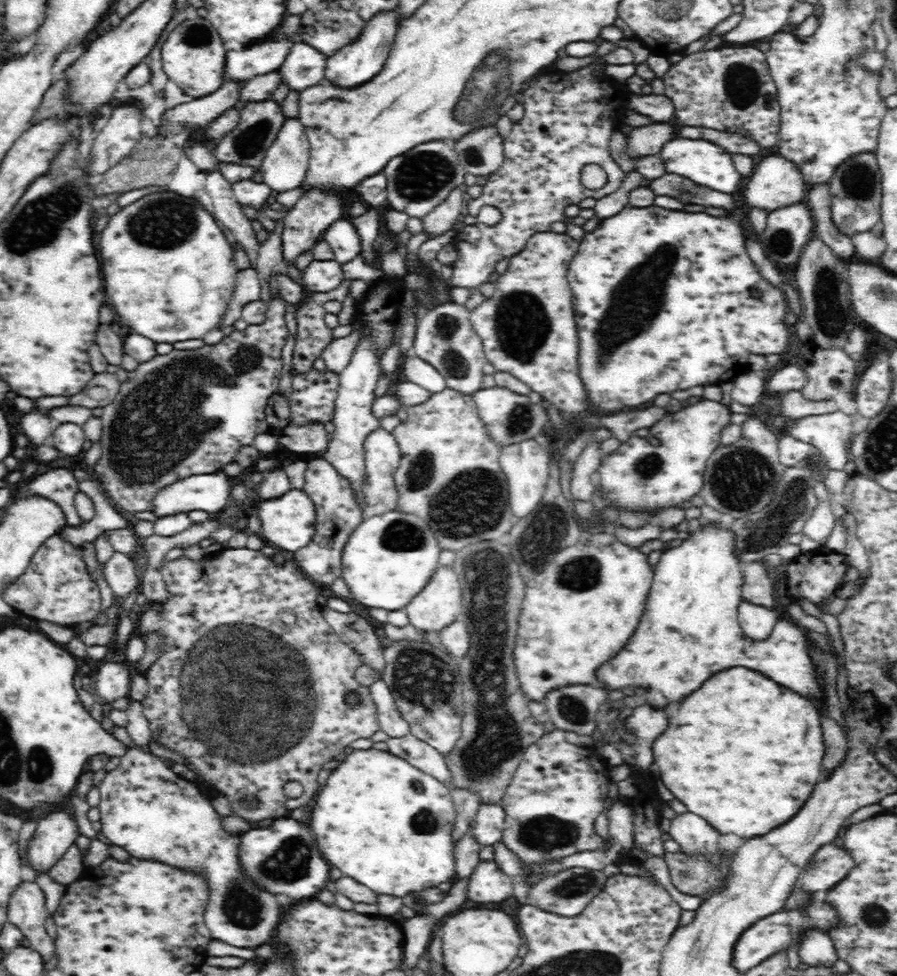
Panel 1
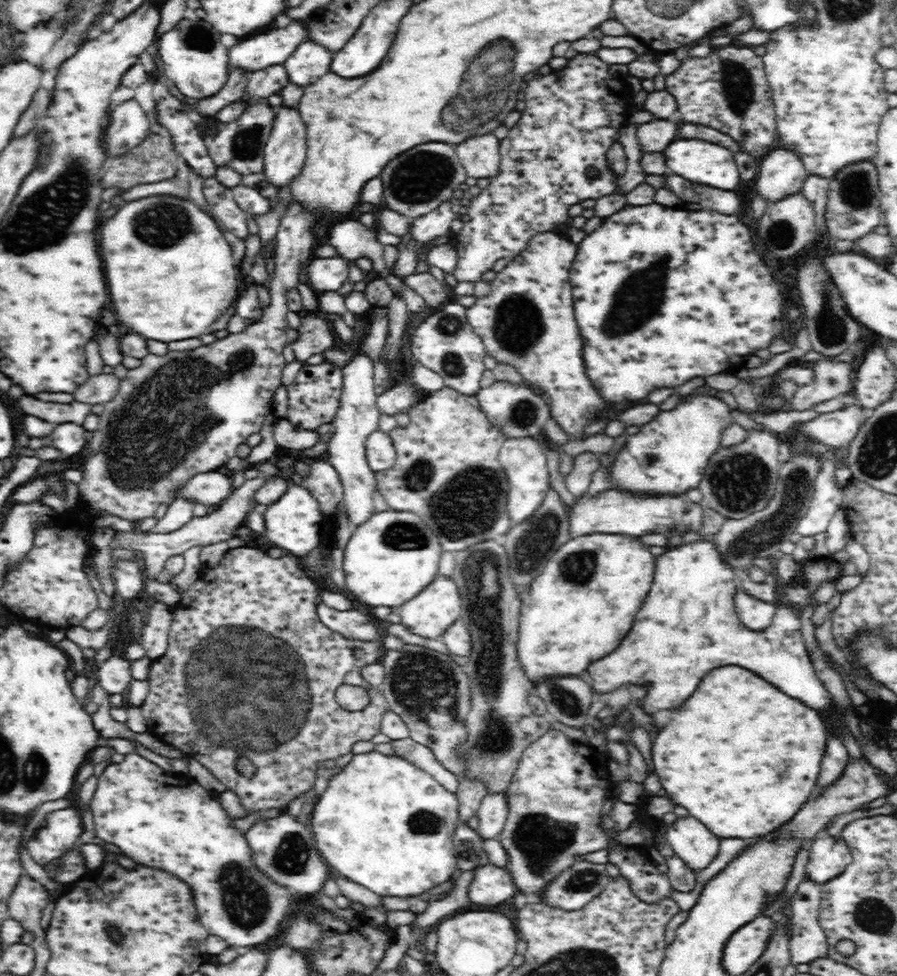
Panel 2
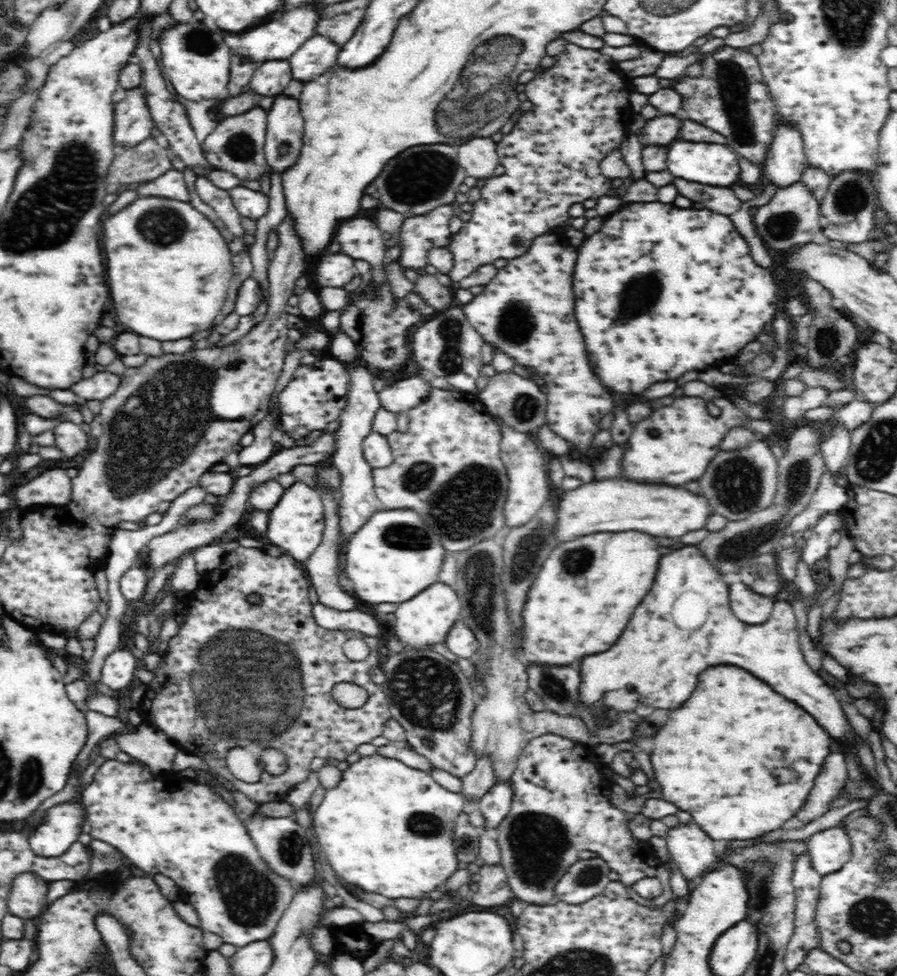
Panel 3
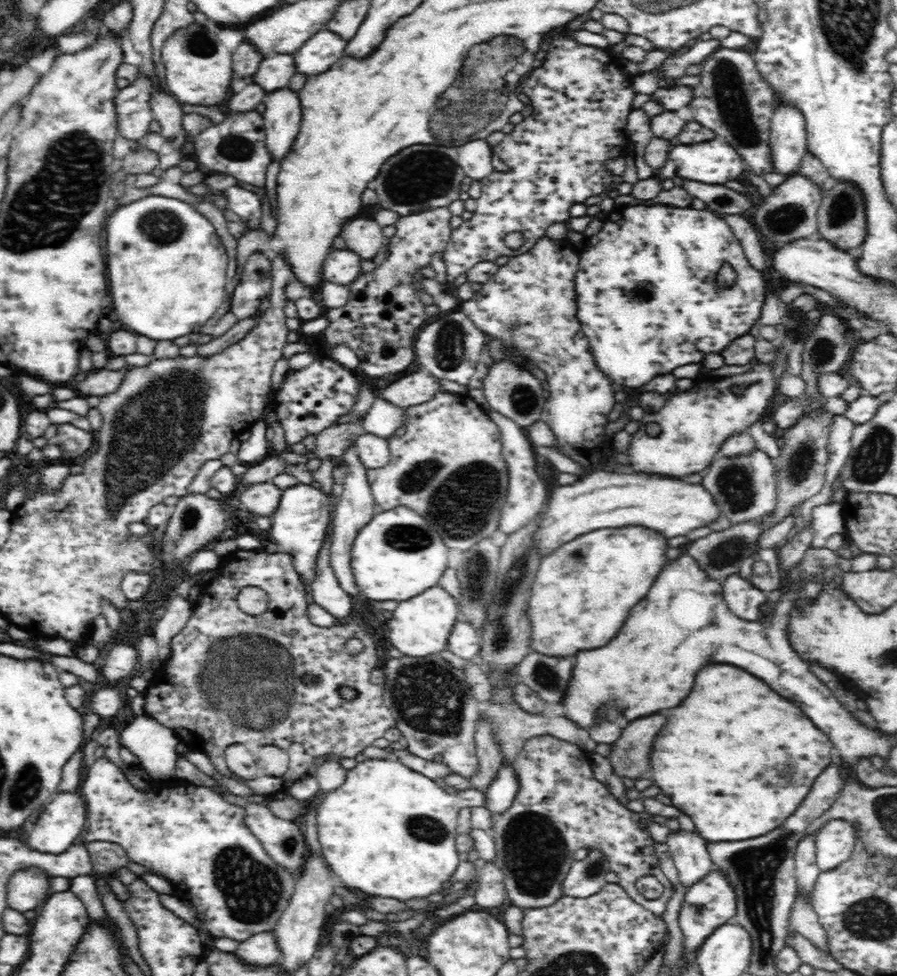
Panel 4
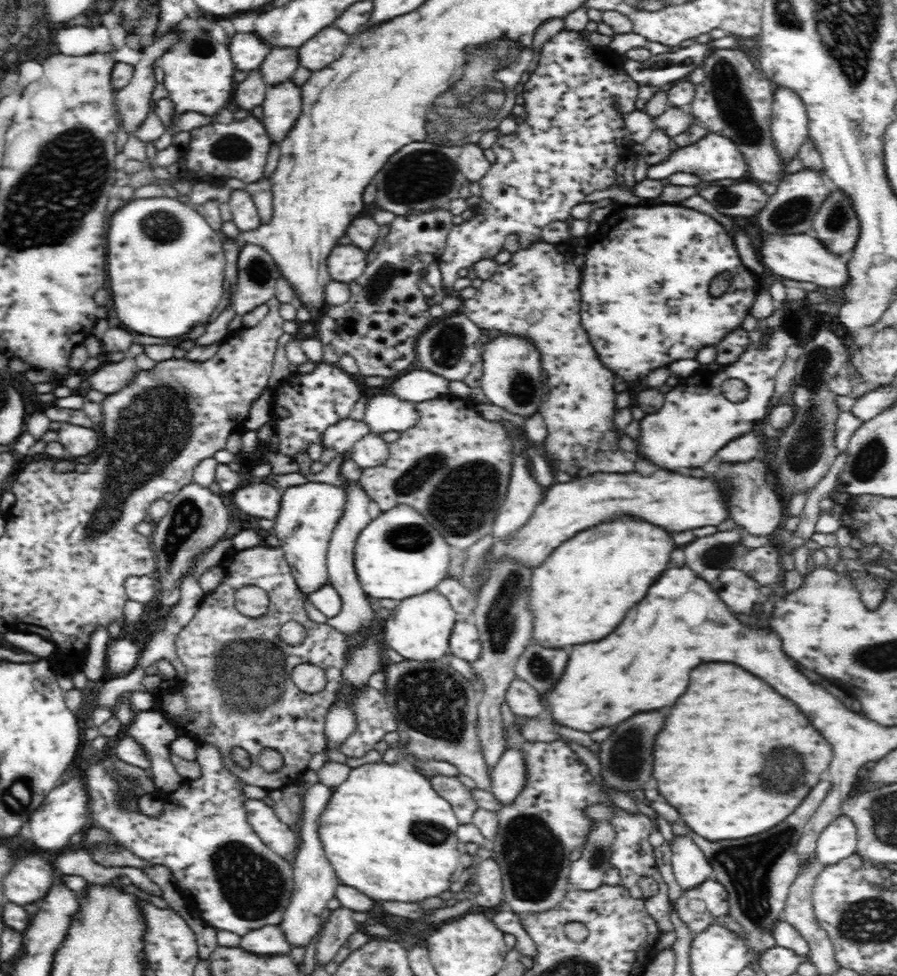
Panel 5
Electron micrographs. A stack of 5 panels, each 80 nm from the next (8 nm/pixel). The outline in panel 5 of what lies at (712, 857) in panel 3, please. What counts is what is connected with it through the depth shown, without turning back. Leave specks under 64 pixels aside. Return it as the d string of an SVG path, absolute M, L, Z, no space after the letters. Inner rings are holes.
M675 837L671 845L674 878L683 891L712 878L713 871L702 850L689 837Z

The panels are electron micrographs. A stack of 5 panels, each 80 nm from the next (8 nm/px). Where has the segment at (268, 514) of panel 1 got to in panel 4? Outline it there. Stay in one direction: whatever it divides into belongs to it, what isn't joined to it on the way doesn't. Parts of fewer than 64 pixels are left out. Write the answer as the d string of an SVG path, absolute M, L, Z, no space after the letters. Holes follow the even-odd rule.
M299 483L282 492L280 506L270 517L272 528L269 530L270 540L282 546L282 552L288 553L293 560L293 567L297 569L306 586L317 575L317 556L323 547L328 530L333 528L335 508L339 497L331 492L326 494L316 484Z

